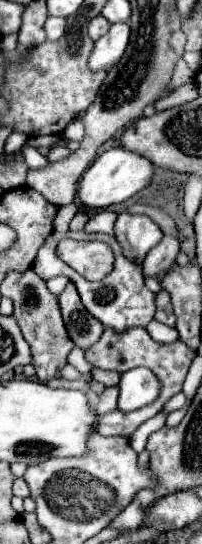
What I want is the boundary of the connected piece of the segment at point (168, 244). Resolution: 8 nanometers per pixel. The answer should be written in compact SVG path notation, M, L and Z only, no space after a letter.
M163 236L163 240L147 254L143 262L143 276L145 278L161 278L167 274L177 262L179 254L179 240L173 236Z

